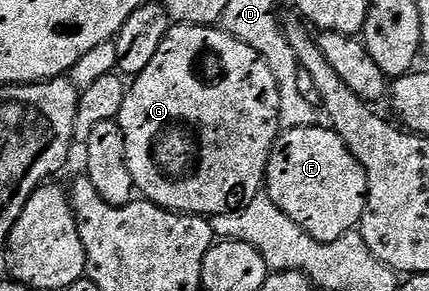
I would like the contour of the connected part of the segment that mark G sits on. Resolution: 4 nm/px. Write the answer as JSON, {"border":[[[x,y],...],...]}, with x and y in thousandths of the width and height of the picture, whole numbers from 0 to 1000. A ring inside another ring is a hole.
{"border":[[[403,82],[396,86],[380,151],[371,151],[371,179],[361,179],[352,220],[343,220],[343,234],[333,234],[333,247],[308,271],[296,330],[287,344],[287,371],[268,416],[282,433],[301,546],[340,543],[347,557],[368,557],[371,567],[387,570],[394,581],[347,584],[340,598],[326,577],[312,581],[310,636],[324,646],[326,663],[329,653],[338,663],[331,670],[345,691],[359,694],[366,708],[378,708],[382,722],[408,722],[417,735],[457,735],[462,742],[541,735],[559,722],[564,708],[587,694],[592,680],[611,663],[618,632],[618,581],[627,560],[627,540],[636,533],[636,498],[657,457],[650,289],[643,285],[641,261],[634,258],[622,206],[604,179],[594,179],[590,165],[578,162],[566,137],[550,134],[548,124],[534,120],[513,96]]]}

